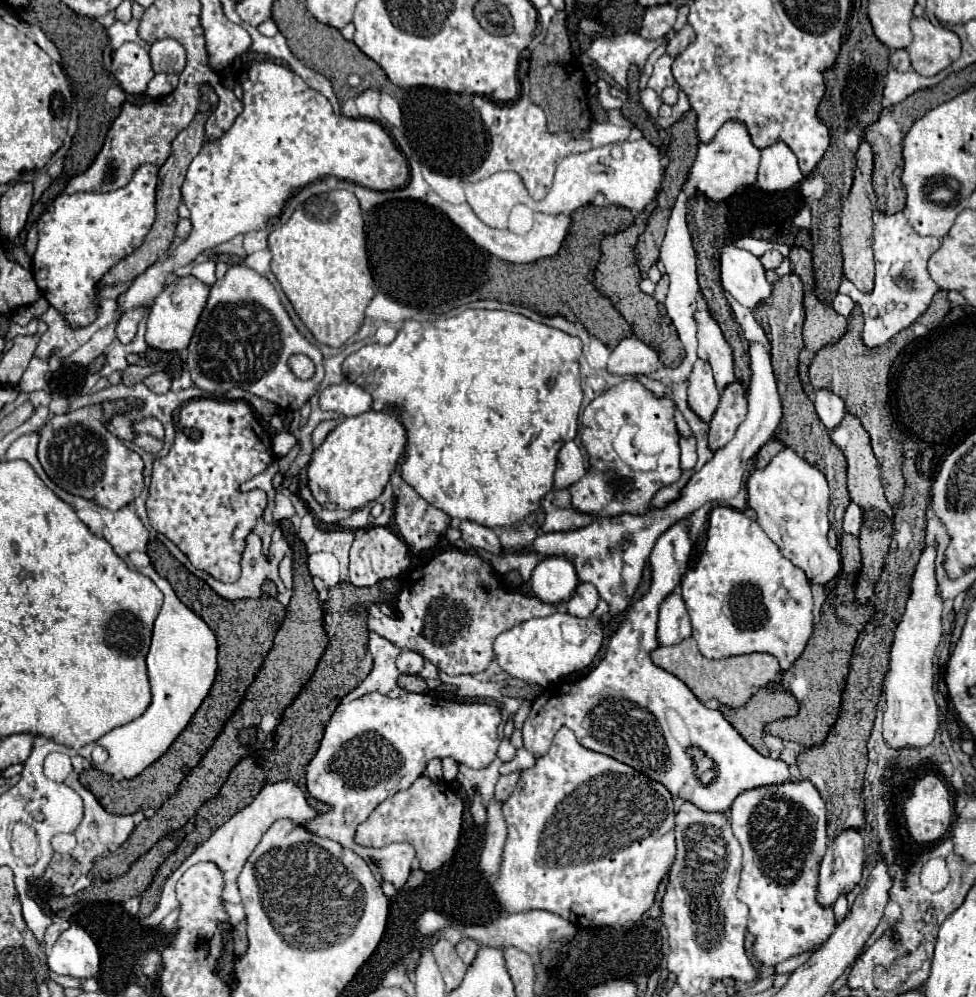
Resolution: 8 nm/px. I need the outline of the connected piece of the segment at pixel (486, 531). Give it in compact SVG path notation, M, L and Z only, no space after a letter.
M465 520L465 522L461 522L459 530L461 530L461 540L467 542L469 546L487 550L487 552L491 552L491 554L501 552L501 544L499 544L499 540L495 540L495 532L493 532L491 528L481 526L481 524L477 524L477 522Z

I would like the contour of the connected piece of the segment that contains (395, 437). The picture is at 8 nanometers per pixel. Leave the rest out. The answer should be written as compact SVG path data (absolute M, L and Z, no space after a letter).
M365 412L345 418L313 452L307 478L313 498L327 510L357 510L381 496L405 450L407 434L391 412Z

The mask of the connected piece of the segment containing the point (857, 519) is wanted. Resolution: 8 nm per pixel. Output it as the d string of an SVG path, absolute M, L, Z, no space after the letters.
M851 502L851 504L847 506L847 510L845 510L845 518L843 518L843 532L857 536L857 534L859 534L859 530L861 530L861 524L863 524L861 508L859 508L855 502Z

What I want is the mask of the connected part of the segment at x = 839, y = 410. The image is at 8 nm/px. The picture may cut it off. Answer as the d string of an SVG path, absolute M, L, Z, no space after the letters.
M819 390L817 392L815 410L817 410L819 420L825 424L827 430L835 430L847 414L843 400L837 394L833 394L831 390Z

